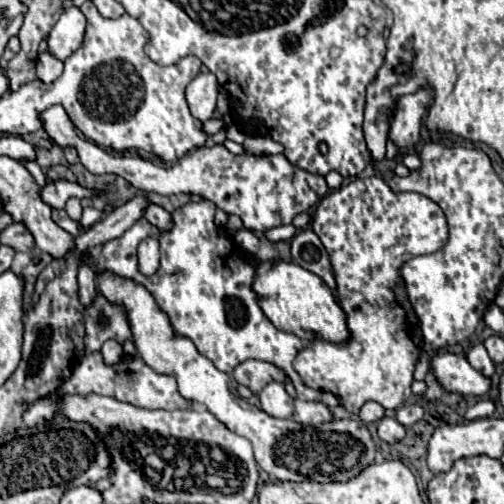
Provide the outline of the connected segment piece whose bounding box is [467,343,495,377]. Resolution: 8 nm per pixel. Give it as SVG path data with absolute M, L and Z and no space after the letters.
M481 343L475 345L475 347L467 353L467 361L469 361L477 371L481 371L481 373L487 375L487 377L491 377L491 375L495 373L495 363L491 361L487 349L485 349Z

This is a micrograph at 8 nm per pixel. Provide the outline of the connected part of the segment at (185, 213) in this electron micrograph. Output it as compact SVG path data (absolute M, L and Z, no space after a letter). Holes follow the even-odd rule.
M207 199L187 203L171 213L173 227L169 231L161 231L141 217L121 237L103 243L97 267L101 271L107 267L113 273L143 283L155 297L157 305L169 315L177 335L189 337L197 351L211 359L219 371L231 375L233 369L247 359L269 361L289 375L295 385L297 399L319 401L321 393L303 385L299 373L293 369L293 361L305 343L293 333L279 331L263 315L257 303L257 293L253 291L255 265L235 243L233 247L229 245L219 251L217 227L213 221L216 209L215 203ZM147 237L155 237L161 245L161 267L153 277L145 277L137 269L137 245ZM167 263L175 263L171 271L167 271Z

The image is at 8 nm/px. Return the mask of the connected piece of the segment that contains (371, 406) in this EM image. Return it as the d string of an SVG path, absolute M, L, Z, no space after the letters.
M373 401L365 403L365 405L361 407L361 411L359 411L359 419L365 421L365 423L379 421L383 415L385 415L385 409L383 409L379 403L373 403Z

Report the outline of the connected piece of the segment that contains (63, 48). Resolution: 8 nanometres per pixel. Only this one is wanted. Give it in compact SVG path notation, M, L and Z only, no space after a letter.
M71 5L61 13L59 21L53 25L49 33L49 51L61 61L67 59L73 51L81 47L83 33L85 33L85 15L79 11L79 7Z

